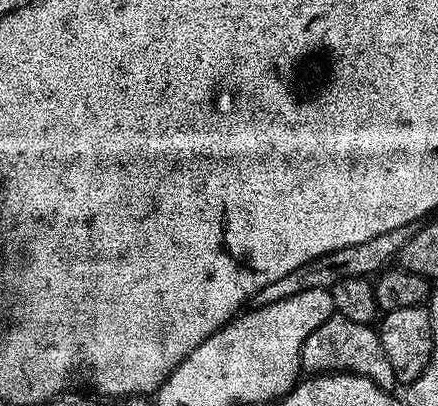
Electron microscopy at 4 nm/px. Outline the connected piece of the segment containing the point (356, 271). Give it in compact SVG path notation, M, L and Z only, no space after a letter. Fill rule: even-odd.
M414 225L393 228L393 232L381 232L381 236L373 236L373 240L365 240L365 244L353 244L347 248L337 248L333 252L317 256L313 260L301 264L299 268L293 268L293 272L289 272L289 276L281 276L281 280L273 280L273 284L269 284L269 288L261 288L261 292L257 295L258 301L273 303L283 300L285 296L295 296L297 292L309 288L328 289L342 278L365 278L378 275L390 263L387 262L390 258L392 261L403 251L405 244L409 244L409 240L415 232Z

